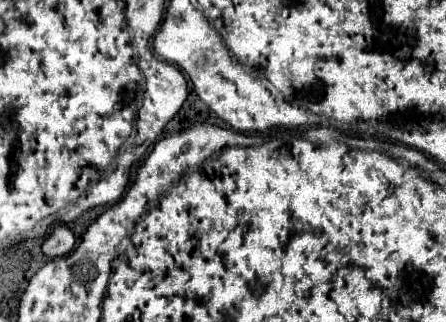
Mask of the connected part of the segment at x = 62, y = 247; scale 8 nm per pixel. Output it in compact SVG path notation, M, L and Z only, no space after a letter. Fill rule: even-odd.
M57 224L55 230L43 242L41 250L49 258L57 258L57 256L69 254L73 250L73 244L75 244L75 234L69 230L69 226L67 224Z

